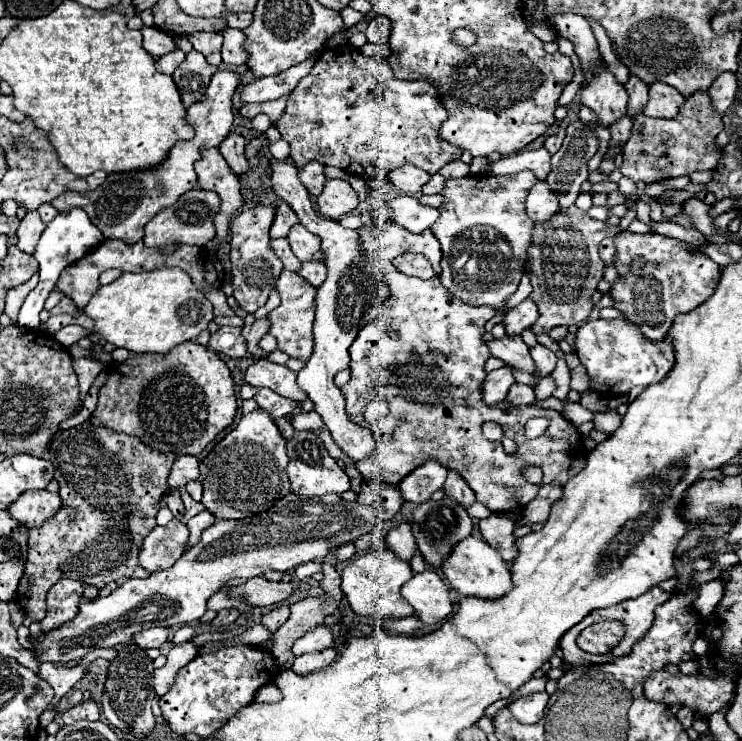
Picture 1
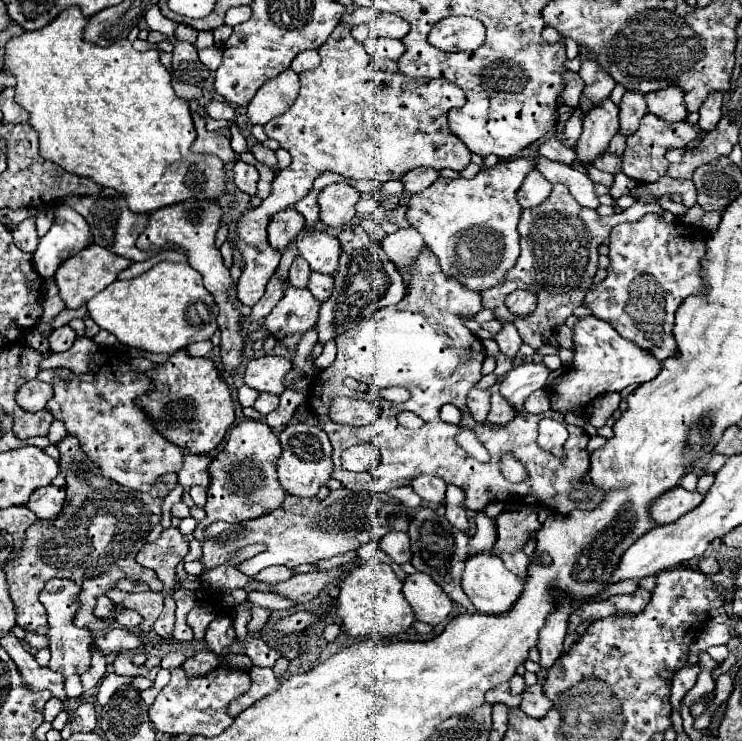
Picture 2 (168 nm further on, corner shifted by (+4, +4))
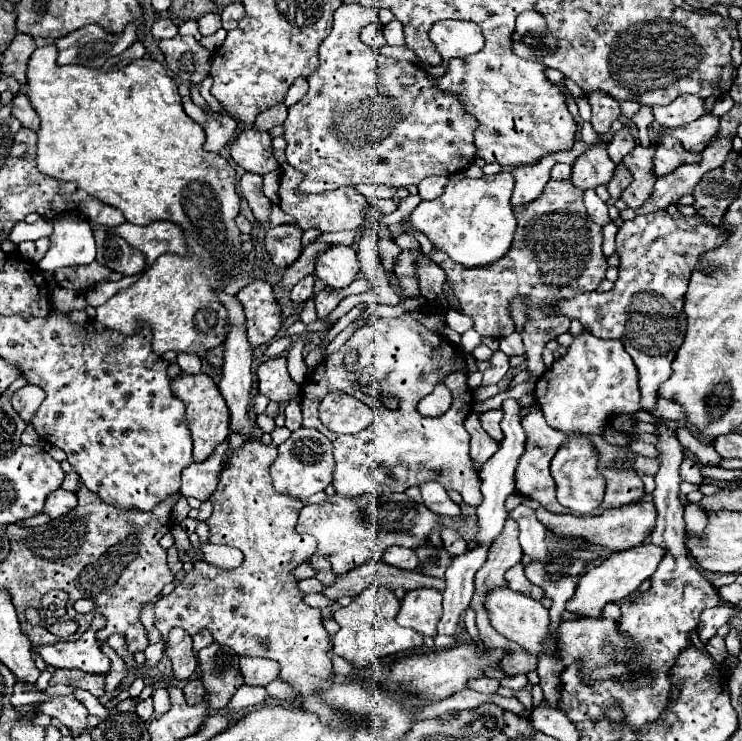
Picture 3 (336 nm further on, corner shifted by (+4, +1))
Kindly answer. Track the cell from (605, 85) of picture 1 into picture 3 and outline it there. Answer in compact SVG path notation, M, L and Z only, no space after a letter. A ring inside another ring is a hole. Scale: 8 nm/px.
M598 139L592 143L572 165L572 183L578 189L588 189L588 187L598 187L606 185L612 179L614 173L614 163L608 157L606 151L606 141Z

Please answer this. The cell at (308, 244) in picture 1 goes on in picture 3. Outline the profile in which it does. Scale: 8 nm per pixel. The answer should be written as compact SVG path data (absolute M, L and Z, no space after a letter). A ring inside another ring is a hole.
M330 245L316 257L314 275L326 285L340 289L348 287L360 271L356 251L346 245Z

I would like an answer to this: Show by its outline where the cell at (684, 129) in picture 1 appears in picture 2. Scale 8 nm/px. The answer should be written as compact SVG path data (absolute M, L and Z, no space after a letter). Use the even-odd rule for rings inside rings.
M644 114L644 118L640 120L640 128L628 138L628 146L624 150L622 172L628 178L638 180L638 182L656 182L668 170L668 160L664 158L664 154L674 148L686 148L698 134L700 134L700 130L690 126L686 120L668 124L654 114Z

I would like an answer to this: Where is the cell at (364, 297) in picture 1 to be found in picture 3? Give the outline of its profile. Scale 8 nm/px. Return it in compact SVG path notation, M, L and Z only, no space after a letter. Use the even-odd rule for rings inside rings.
M242 131L238 139L232 143L230 151L232 159L246 171L260 173L260 171L274 171L280 163L274 157L272 137L264 131Z

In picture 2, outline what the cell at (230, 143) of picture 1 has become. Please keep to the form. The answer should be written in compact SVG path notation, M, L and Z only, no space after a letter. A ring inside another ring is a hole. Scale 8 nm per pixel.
M236 162L234 166L234 182L236 186L250 196L256 196L256 182L258 182L258 170L252 164Z

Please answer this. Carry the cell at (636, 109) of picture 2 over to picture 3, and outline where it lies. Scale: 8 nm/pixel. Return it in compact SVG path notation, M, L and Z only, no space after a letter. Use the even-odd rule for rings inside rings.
M624 125L620 131L612 135L612 141L608 143L608 155L614 163L620 163L624 155L628 155L636 147L636 141L630 135L630 125Z

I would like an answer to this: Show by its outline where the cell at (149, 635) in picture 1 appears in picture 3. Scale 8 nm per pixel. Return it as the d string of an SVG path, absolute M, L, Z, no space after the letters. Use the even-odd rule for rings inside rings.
M88 629L78 641L60 641L54 645L36 647L38 655L52 665L52 667L66 667L66 669L84 669L88 673L106 673L112 661L102 653L96 631Z

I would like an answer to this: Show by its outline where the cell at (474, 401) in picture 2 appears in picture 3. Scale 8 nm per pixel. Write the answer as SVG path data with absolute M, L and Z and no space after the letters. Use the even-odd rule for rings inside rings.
M472 411L466 421L464 421L466 431L470 433L470 457L476 463L476 469L480 469L480 465L484 461L488 461L488 457L492 457L492 453L496 453L496 441L482 429L480 425L480 413Z

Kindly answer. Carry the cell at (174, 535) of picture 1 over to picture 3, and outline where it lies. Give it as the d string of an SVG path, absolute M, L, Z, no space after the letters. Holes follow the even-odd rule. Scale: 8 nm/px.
M180 627L170 629L164 655L172 661L172 669L174 669L176 679L186 681L196 671L198 661L192 651L192 637L184 629L180 629Z

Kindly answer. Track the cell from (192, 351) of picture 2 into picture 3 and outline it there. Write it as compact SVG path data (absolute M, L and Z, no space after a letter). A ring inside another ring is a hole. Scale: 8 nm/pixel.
M180 353L178 359L176 359L176 363L186 373L200 373L200 367L202 367L200 357L196 353Z

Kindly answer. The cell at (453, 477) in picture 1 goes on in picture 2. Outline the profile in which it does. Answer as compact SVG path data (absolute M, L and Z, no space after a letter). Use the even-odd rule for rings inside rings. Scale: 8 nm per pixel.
M448 486L446 490L446 518L452 522L452 526L458 526L458 530L468 530L468 518L464 508L464 492L456 486Z

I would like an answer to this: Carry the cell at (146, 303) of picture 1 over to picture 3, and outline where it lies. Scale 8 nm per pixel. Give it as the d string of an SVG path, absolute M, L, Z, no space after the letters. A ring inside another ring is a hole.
M44 45L44 47L38 47L30 61L28 61L28 69L26 69L26 85L28 85L28 91L26 91L26 97L30 99L34 111L38 113L40 117L40 129L36 131L38 133L38 145L36 145L36 161L38 161L38 169L46 175L52 175L56 179L62 179L62 181L74 181L78 183L80 189L84 189L86 193L90 193L92 197L98 197L100 201L120 209L126 217L128 223L136 223L136 225L148 225L152 223L154 219L166 219L166 221L172 221L176 225L180 225L186 233L186 241L192 249L192 257L178 257L178 255L172 255L172 253L166 253L162 257L158 257L154 261L154 265L142 275L142 279L138 279L132 287L128 289L122 289L118 291L110 301L106 301L104 305L96 307L96 321L102 323L104 327L108 329L114 329L126 337L130 335L136 335L144 325L150 325L152 329L152 351L162 355L166 351L194 351L194 353L200 353L204 349L214 349L218 345L222 345L224 341L224 333L228 331L228 321L226 321L226 313L224 313L224 307L220 305L220 301L216 301L214 297L214 289L242 289L244 285L248 285L250 281L250 271L252 267L248 265L246 257L240 253L240 231L234 223L234 217L238 215L240 211L240 197L236 193L236 171L232 169L232 165L218 153L206 153L202 149L204 145L204 129L192 121L184 109L182 109L182 99L178 95L178 87L176 83L168 77L166 69L162 63L150 59L150 57L142 57L142 59L134 59L130 61L128 65L124 67L110 67L108 71L102 71L102 69L92 69L92 67L86 67L86 65L58 65L56 63L56 57L58 57L58 47L56 45Z

